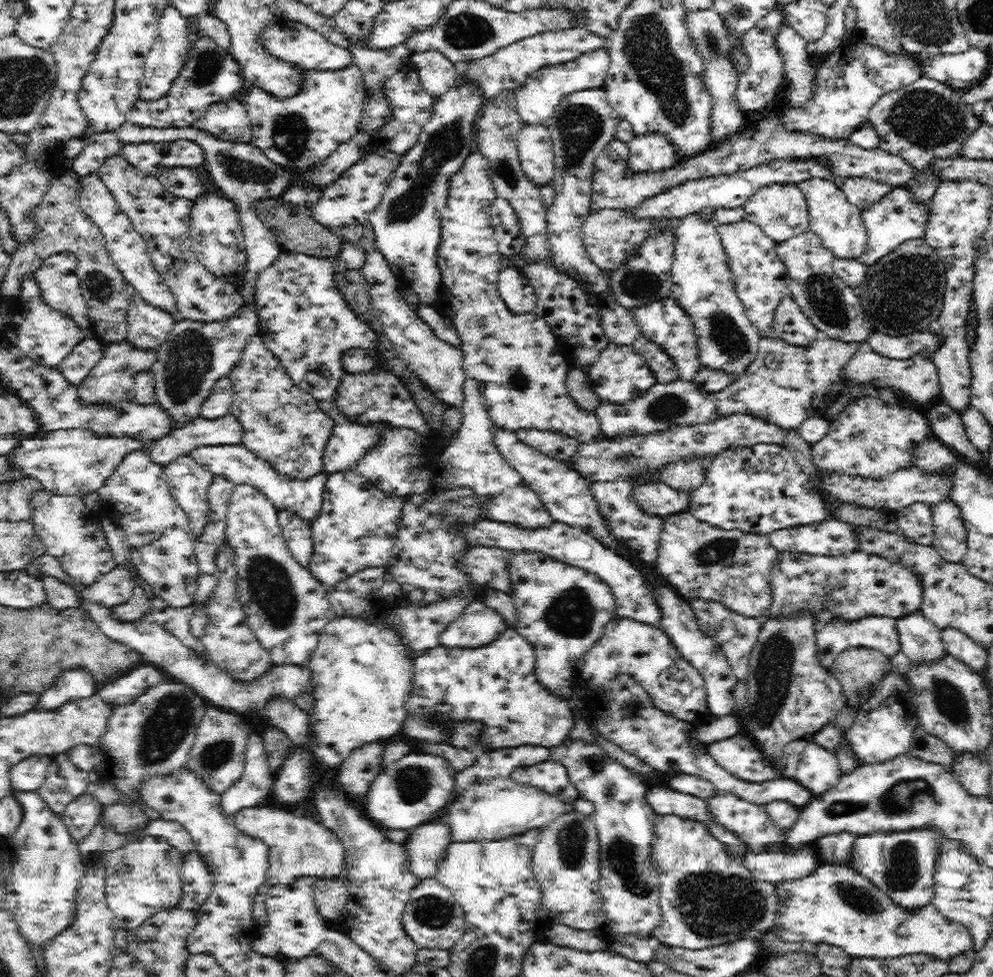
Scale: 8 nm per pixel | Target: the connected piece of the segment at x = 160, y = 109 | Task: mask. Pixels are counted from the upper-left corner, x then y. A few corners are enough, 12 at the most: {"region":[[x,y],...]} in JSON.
{"region":[[200,34],[171,93],[139,99],[127,122],[192,127],[247,83],[231,53]]}

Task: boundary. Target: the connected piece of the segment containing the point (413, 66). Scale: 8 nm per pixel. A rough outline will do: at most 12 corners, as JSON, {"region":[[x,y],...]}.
{"region":[[441,50],[414,53],[408,69],[436,96],[459,85]]}

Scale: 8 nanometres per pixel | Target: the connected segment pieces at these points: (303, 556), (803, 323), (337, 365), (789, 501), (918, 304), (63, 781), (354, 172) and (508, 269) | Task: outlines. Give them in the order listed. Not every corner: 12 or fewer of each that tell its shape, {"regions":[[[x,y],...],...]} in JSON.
{"regions":[[[280,511],[292,556],[311,572],[316,549],[311,526]],[[790,294],[776,308],[770,335],[800,346],[827,337]],[[282,250],[254,280],[262,342],[320,401],[378,334],[334,281],[364,252]],[[782,444],[732,449],[686,491],[722,530],[766,535],[827,518]],[[925,239],[850,288],[878,333],[936,324],[946,268]],[[54,755],[37,793],[54,812],[86,794],[88,770]],[[401,156],[362,157],[320,191],[313,217],[330,229],[367,222]],[[504,264],[497,277],[510,310],[537,306],[537,294],[516,264]]]}

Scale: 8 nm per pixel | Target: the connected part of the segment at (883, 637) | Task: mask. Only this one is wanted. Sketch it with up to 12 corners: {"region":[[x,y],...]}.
{"region":[[897,618],[832,621],[816,633],[816,661],[832,671],[845,650],[902,650]]}

